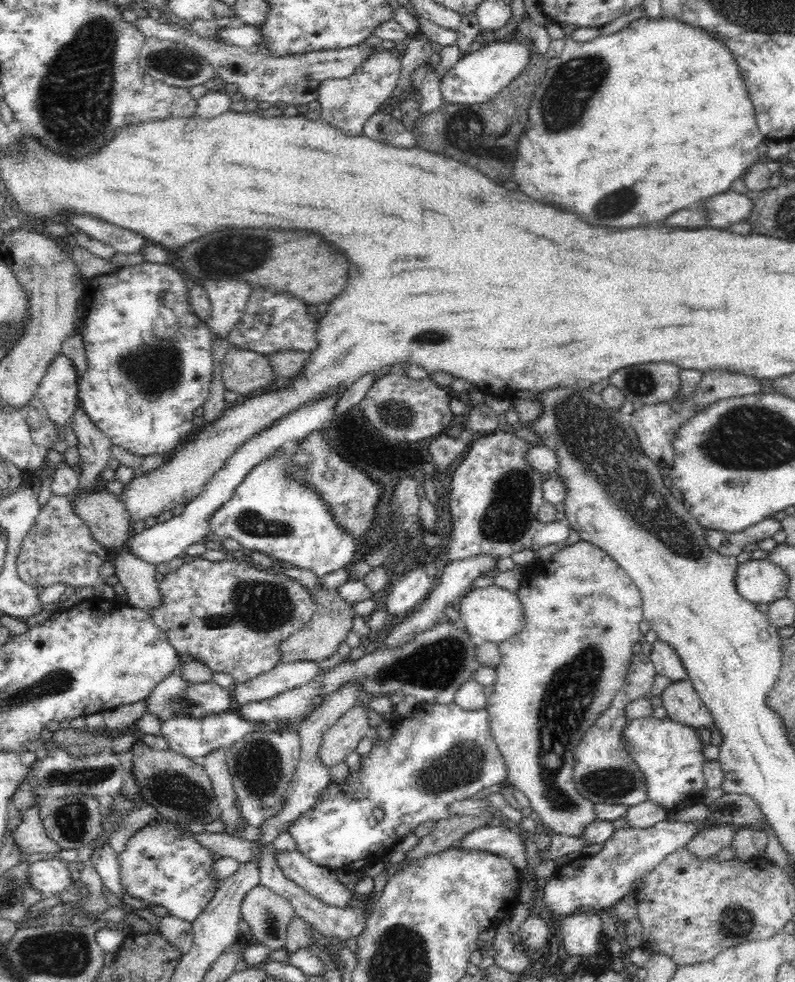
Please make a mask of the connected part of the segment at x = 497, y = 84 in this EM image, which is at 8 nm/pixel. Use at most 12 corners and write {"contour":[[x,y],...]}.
{"contour":[[526,37],[490,42],[441,79],[443,102],[494,99],[525,69]]}

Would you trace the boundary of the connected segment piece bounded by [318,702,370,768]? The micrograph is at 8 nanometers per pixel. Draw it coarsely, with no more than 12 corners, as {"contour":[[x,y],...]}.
{"contour":[[358,703],[323,734],[318,759],[344,763],[370,735],[367,703]]}

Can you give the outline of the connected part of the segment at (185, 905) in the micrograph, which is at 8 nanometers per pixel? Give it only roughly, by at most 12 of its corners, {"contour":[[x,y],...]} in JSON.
{"contour":[[165,816],[118,854],[126,894],[193,922],[216,857]]}

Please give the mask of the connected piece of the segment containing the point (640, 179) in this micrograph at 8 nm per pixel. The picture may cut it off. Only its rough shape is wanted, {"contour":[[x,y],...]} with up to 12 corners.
{"contour":[[712,33],[565,38],[512,176],[594,226],[727,192],[764,136]]}

